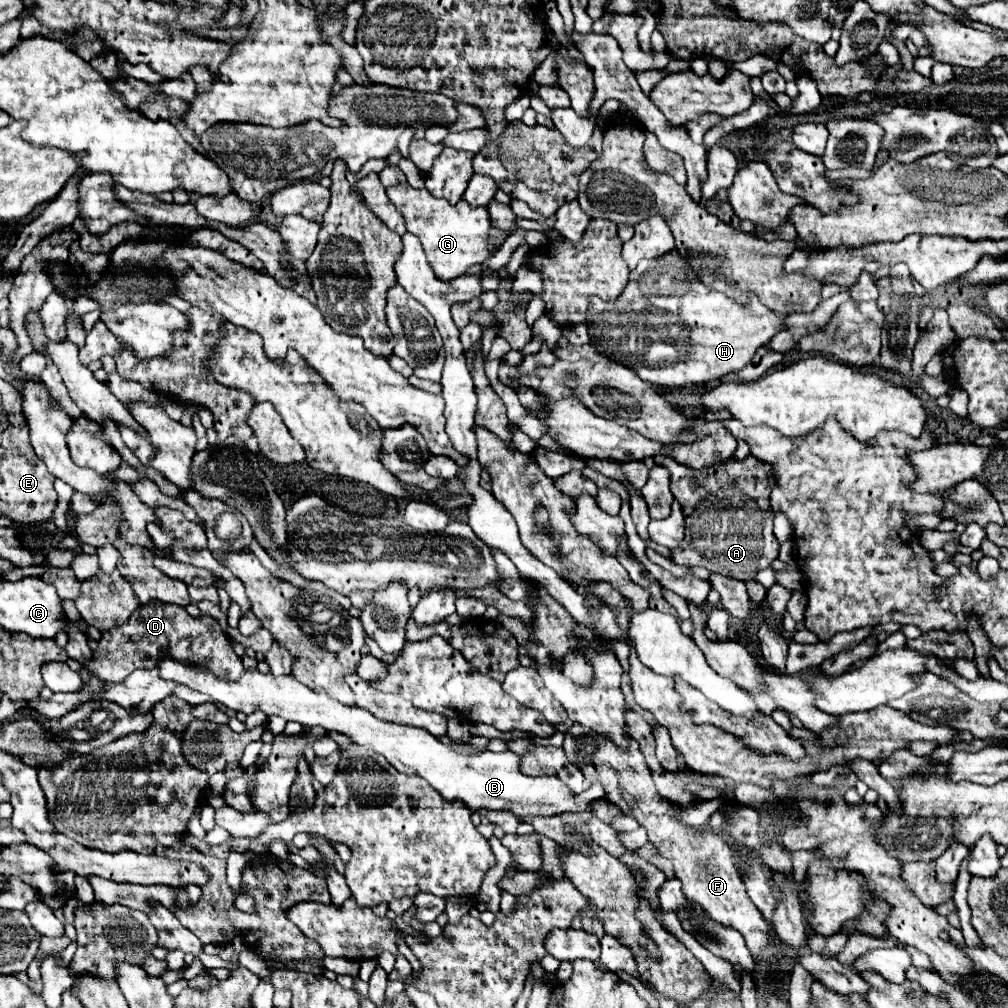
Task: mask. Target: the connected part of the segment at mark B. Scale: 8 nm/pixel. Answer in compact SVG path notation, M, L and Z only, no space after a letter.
M164 656L158 662L160 678L174 680L184 684L192 690L208 694L212 700L220 702L222 706L234 712L263 712L268 718L282 716L284 720L300 722L302 726L322 726L328 732L340 732L352 738L360 746L370 746L378 754L382 754L398 772L402 774L418 774L422 776L432 788L436 788L446 800L460 800L468 806L474 814L480 810L510 810L518 820L534 818L534 816L554 816L564 812L594 812L598 815L596 801L605 797L605 791L600 783L593 784L588 790L580 794L572 794L568 786L564 786L558 778L544 776L534 778L520 772L520 756L512 750L506 752L484 752L478 756L464 756L456 754L452 748L436 740L430 732L412 726L400 726L386 720L372 716L364 708L344 706L338 700L332 700L328 694L312 692L304 688L304 684L296 682L294 676L270 676L258 670L248 670L238 682L220 680L214 674L200 672L196 668L188 668L170 656Z

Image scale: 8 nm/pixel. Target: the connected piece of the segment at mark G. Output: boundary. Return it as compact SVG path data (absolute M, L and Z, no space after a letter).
M392 186L386 190L390 202L404 214L406 230L416 234L424 246L428 264L436 272L436 276L444 282L454 280L468 272L470 266L482 264L494 252L488 250L488 232L492 228L492 218L488 216L488 208L472 208L468 202L460 200L456 206L446 200L434 198L426 188L416 190L412 186Z

